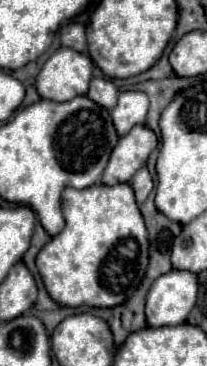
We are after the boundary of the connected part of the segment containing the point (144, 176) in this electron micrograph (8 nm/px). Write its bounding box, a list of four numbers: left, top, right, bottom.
[130,166,154,202]

